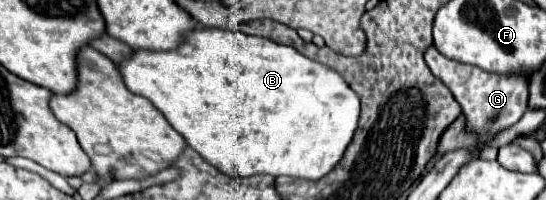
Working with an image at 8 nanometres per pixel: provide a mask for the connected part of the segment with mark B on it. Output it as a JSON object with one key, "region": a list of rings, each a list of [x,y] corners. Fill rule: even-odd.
{"region":[[[203,27],[203,29],[191,31],[187,35],[187,41],[173,51],[135,51],[133,57],[129,57],[129,61],[123,61],[119,65],[119,71],[121,71],[123,81],[125,81],[129,91],[149,99],[165,115],[165,119],[171,123],[171,127],[185,137],[189,147],[193,147],[199,155],[205,157],[205,161],[209,161],[211,165],[215,165],[219,171],[227,173],[229,177],[251,177],[251,175],[281,177],[281,175],[287,175],[287,177],[317,181],[317,179],[321,179],[321,177],[325,177],[327,173],[333,171],[333,167],[337,165],[337,161],[341,161],[341,157],[345,155],[345,149],[353,141],[353,135],[355,135],[355,129],[357,129],[357,123],[359,123],[359,97],[327,65],[321,65],[319,61],[303,57],[293,47],[279,45],[279,43],[269,40],[271,39],[265,39],[265,37],[249,37],[241,31]]]}

